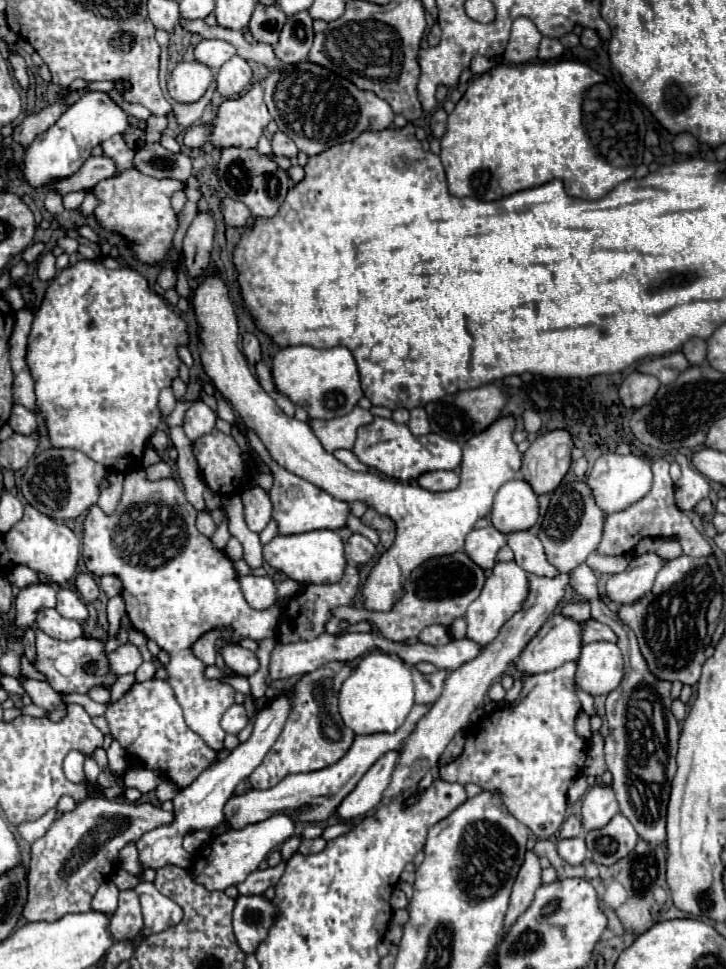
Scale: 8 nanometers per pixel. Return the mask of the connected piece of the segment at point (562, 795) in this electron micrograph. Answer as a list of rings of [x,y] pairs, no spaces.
[[[577,663],[527,675],[517,703],[497,709],[475,723],[465,737],[463,753],[439,769],[439,779],[461,785],[477,783],[483,791],[499,793],[509,813],[539,839],[557,833],[565,821],[567,787],[583,771],[587,741],[575,733],[581,703],[575,695]]]

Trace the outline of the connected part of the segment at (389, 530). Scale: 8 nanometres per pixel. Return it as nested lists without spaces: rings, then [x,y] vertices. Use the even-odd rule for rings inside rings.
[[[367,509],[367,513],[361,517],[361,523],[373,527],[379,533],[381,545],[385,549],[389,549],[393,545],[393,539],[395,539],[395,523],[393,523],[393,519],[389,519],[387,515],[377,513],[375,509]]]

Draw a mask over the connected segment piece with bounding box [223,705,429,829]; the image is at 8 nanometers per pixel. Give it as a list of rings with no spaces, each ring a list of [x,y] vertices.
[[[415,705],[411,713],[407,715],[405,723],[395,731],[395,733],[375,733],[375,735],[359,735],[353,739],[353,747],[347,751],[345,759],[337,761],[333,767],[325,767],[321,771],[311,771],[311,773],[297,773],[297,775],[287,775],[281,783],[277,783],[271,789],[259,791],[259,789],[249,789],[245,793],[233,795],[227,799],[223,807],[225,823],[229,829],[241,829],[253,823],[261,823],[273,815],[289,815],[295,823],[323,823],[327,821],[341,801],[355,789],[359,779],[367,773],[367,769],[387,751],[391,749],[403,749],[407,737],[413,733],[417,721],[429,711],[425,705]]]

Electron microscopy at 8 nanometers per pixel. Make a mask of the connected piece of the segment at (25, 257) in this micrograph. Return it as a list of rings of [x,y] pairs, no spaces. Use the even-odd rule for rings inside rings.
[[[35,243],[35,245],[29,245],[23,255],[21,255],[21,261],[25,261],[27,265],[31,265],[33,261],[37,261],[37,257],[45,251],[45,245],[43,243]]]

